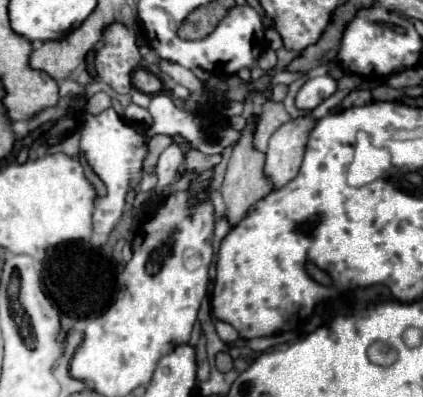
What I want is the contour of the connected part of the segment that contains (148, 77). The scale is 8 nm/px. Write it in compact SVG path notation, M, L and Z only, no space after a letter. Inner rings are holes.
M141 68L141 70L137 70L137 88L145 94L157 94L163 90L163 84L153 72Z

